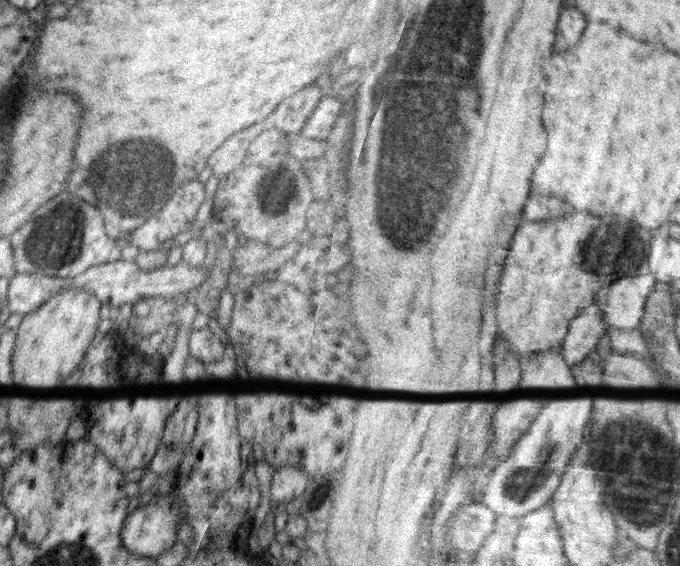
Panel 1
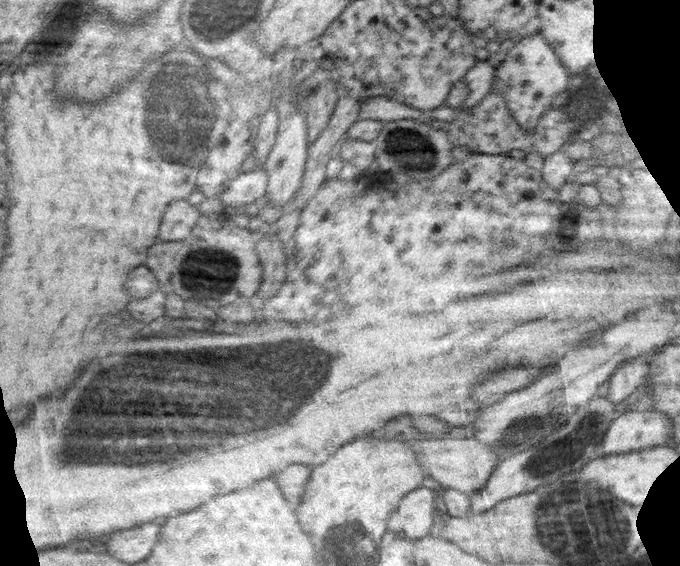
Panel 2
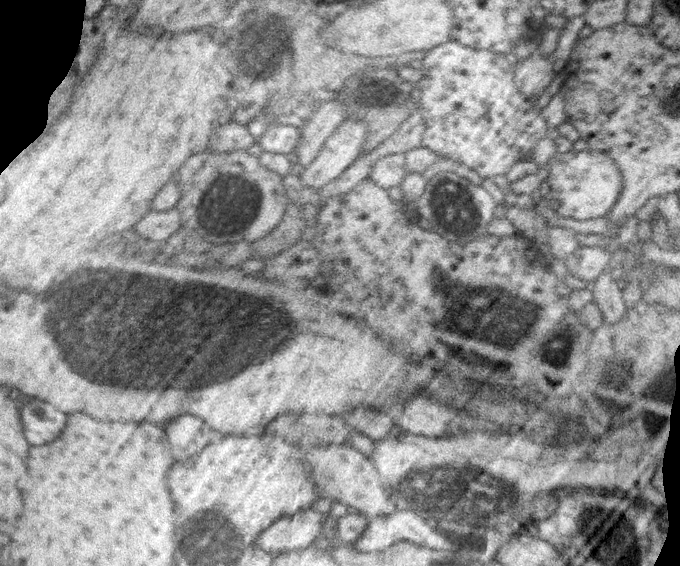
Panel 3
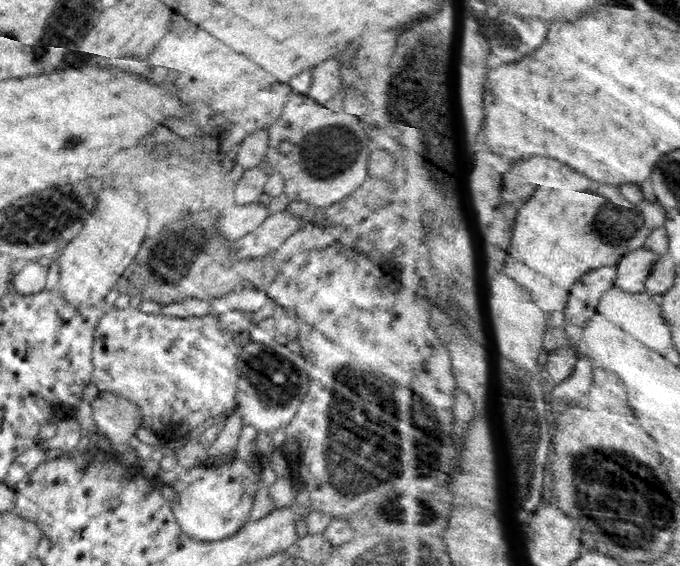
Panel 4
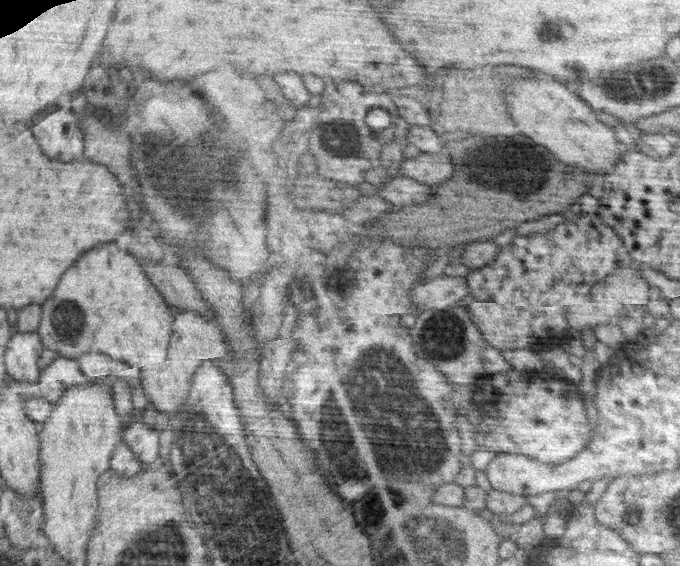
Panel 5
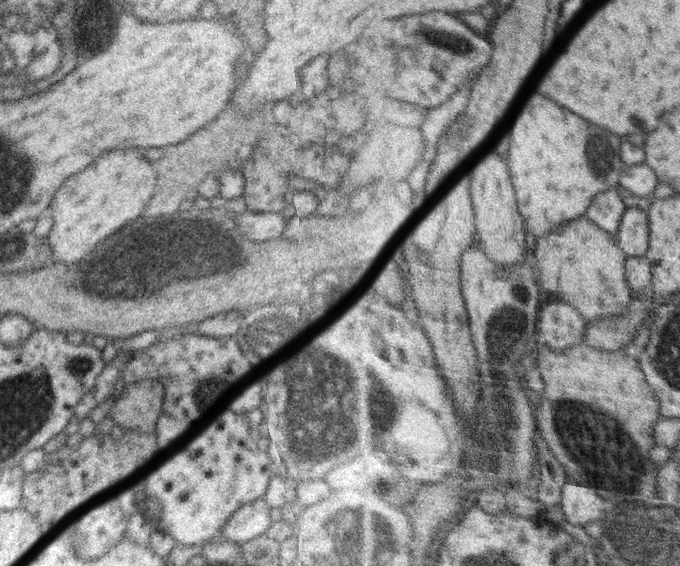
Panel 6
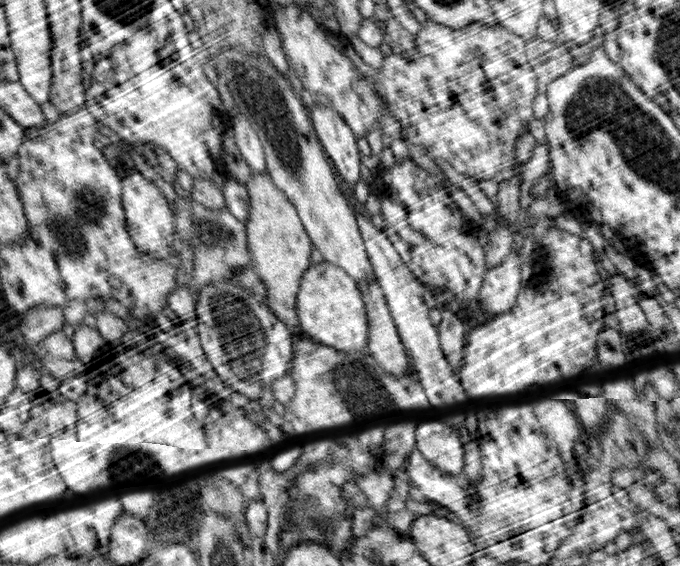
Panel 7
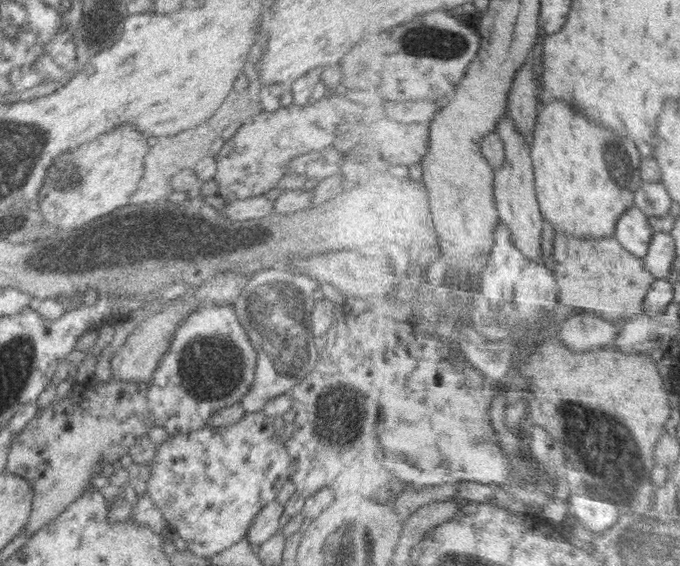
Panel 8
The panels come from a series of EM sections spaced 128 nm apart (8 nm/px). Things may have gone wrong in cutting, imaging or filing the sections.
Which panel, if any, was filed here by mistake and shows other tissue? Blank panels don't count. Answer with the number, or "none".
7

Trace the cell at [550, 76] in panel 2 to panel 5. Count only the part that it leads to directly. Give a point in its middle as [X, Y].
[538, 415]

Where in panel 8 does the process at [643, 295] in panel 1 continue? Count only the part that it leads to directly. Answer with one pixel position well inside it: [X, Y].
[661, 260]

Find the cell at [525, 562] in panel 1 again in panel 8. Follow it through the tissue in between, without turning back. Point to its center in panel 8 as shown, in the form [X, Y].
[597, 514]

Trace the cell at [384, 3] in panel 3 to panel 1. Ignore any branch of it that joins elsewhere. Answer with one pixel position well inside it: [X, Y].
[50, 343]

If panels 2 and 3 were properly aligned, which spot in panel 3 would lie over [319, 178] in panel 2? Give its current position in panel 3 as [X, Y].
[367, 172]

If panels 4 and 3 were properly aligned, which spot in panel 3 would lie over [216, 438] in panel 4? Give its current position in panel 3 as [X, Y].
[522, 178]

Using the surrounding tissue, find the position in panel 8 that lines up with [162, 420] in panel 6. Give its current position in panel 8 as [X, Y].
[154, 388]

